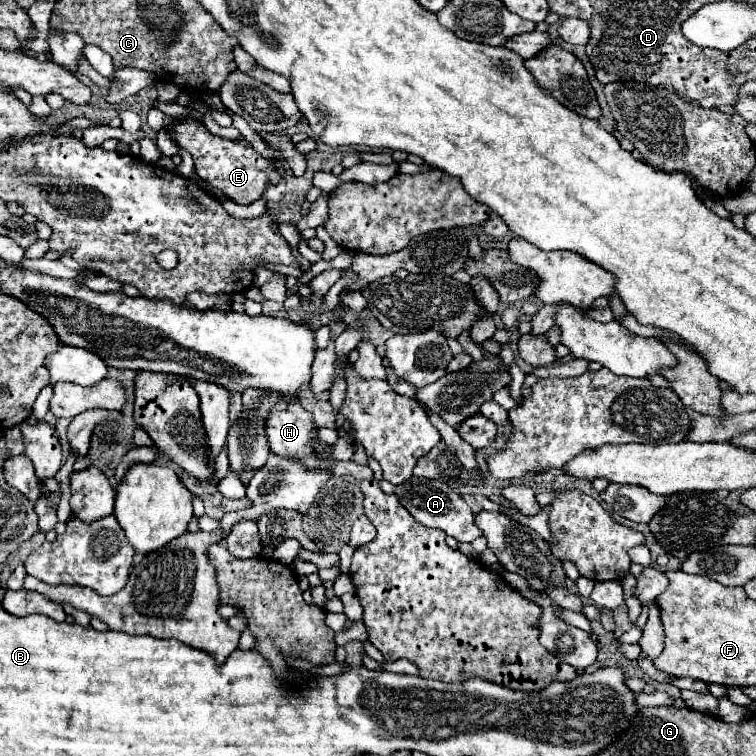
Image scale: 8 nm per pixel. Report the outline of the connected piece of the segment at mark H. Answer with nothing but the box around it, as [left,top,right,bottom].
[265,400,373,480]

